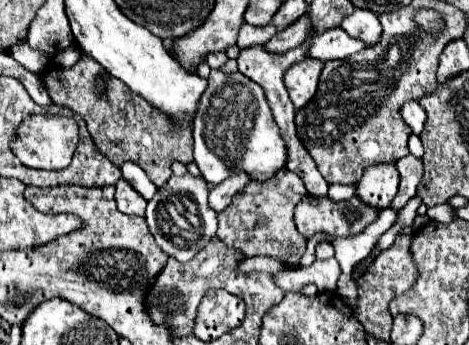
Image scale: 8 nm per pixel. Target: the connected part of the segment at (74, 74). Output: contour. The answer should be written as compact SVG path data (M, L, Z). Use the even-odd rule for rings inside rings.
M83 56L73 68L65 70L59 66L45 68L45 84L47 92L53 96L53 102L59 106L65 106L73 112L77 112L95 140L97 148L115 164L121 166L125 160L131 160L139 164L147 176L153 180L155 186L163 186L167 178L171 176L171 162L179 160L183 164L193 160L193 136L191 128L183 132L171 130L171 122L167 122L165 116L159 116L143 98L135 96L133 92L127 92L125 84L119 84L119 80L111 80L111 76L105 76L107 90L103 94L95 92L95 78L103 72L95 60L89 56Z

